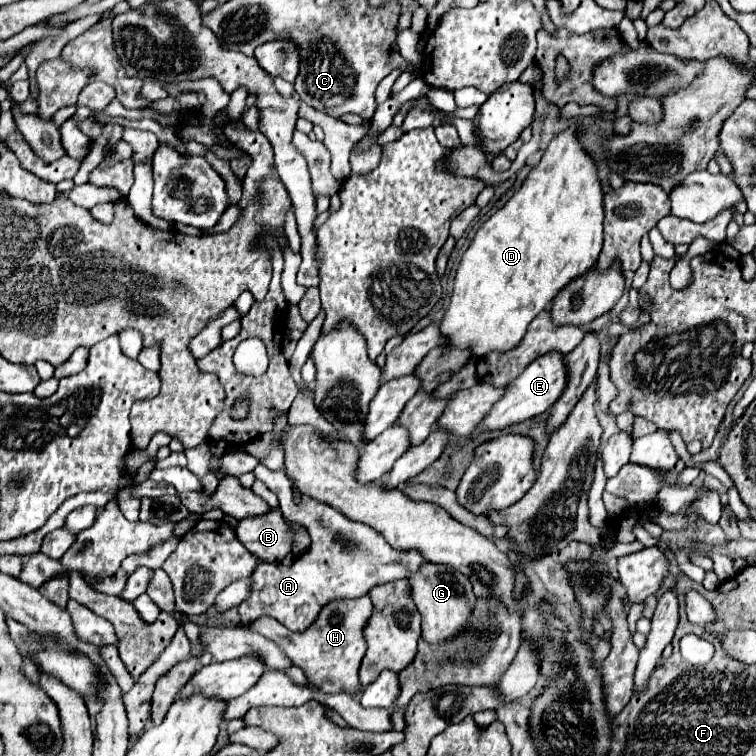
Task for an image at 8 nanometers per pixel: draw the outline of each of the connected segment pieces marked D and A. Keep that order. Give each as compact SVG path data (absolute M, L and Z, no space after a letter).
M576 128L560 132L550 142L540 164L528 174L522 188L504 208L480 226L470 248L464 252L456 270L450 304L440 320L440 334L446 338L446 344L470 350L476 358L486 356L488 352L508 352L516 348L524 338L528 324L550 306L556 294L576 276L582 276L582 272L596 266L604 242L602 196L602 186L596 180L596 166L582 150Z
M258 464L254 468L254 478L264 482L280 498L280 510L288 520L300 522L308 528L312 536L312 546L298 560L294 560L292 566L260 564L252 572L252 594L244 604L238 606L238 626L250 626L254 620L270 616L284 624L290 632L304 632L304 628L308 628L316 620L324 604L332 600L360 598L368 594L370 588L374 588L376 584L386 584L412 576L420 568L420 564L424 564L424 558L418 552L394 550L384 540L384 536L372 532L370 526L352 522L344 514L322 502L304 496L300 504L294 504L292 482L284 474L284 470L272 472L266 466Z

